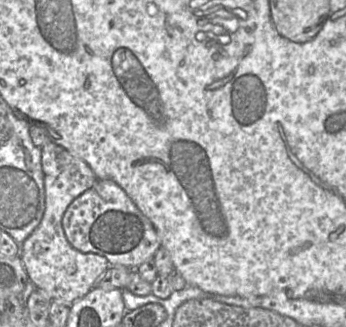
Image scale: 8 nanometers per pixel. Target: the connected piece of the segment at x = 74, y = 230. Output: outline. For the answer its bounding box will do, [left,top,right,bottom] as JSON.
[62,180,161,269]

